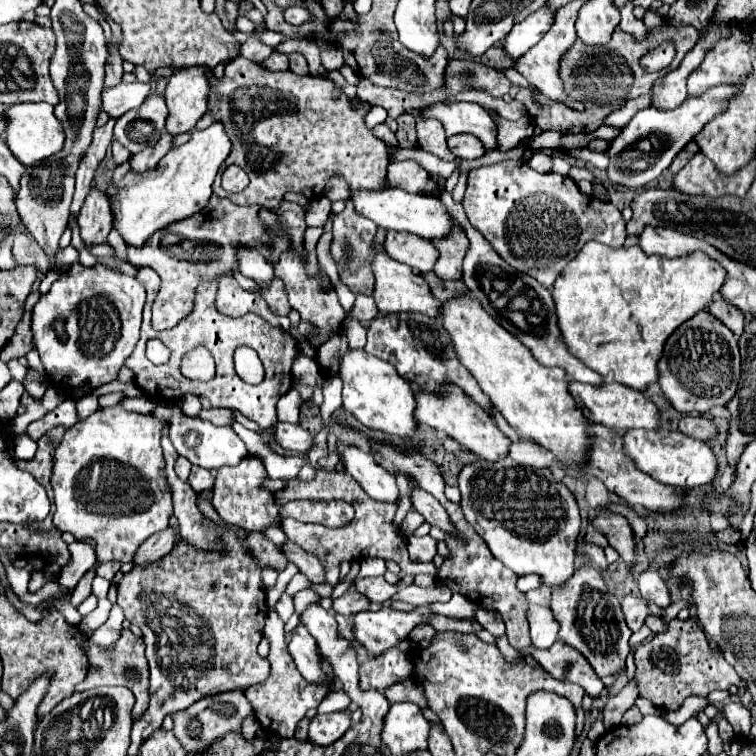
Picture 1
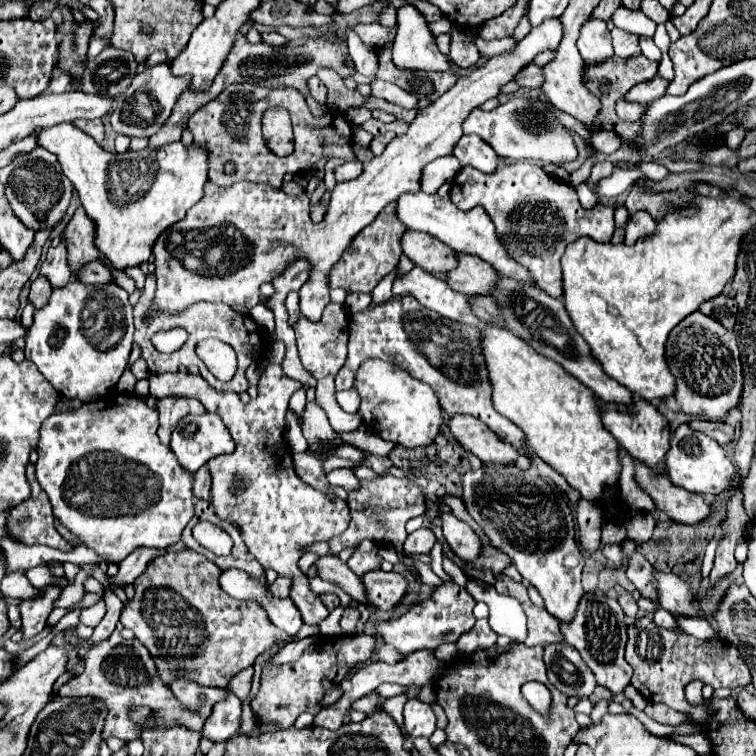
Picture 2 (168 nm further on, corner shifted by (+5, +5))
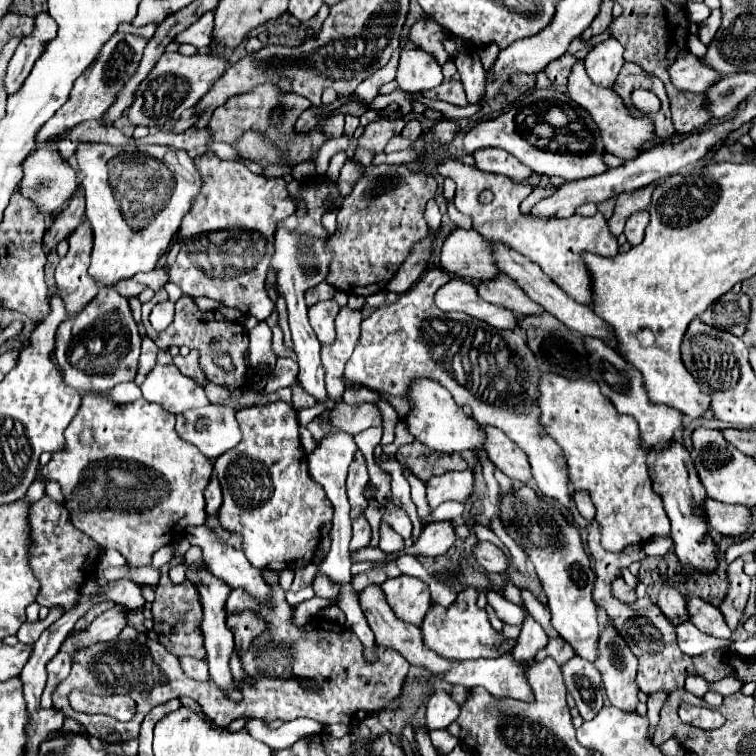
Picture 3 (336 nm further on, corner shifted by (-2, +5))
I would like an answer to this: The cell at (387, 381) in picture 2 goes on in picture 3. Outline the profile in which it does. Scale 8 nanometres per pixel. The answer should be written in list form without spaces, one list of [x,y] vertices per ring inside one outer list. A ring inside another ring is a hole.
[[[431,379],[413,381],[409,387],[409,401],[413,405],[413,411],[411,411],[411,417],[407,417],[405,421],[409,423],[409,429],[415,435],[415,439],[425,443],[429,449],[439,453],[453,453],[453,451],[463,453],[463,451],[483,449],[485,445],[483,427],[471,415],[465,415],[463,409],[453,401],[451,393],[439,383]]]

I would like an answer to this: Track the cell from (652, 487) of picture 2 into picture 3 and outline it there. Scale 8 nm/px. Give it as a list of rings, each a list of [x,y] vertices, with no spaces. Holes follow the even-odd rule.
[[[705,499],[705,511],[709,525],[729,537],[747,537],[753,533],[751,509],[743,505],[729,505],[715,499]]]

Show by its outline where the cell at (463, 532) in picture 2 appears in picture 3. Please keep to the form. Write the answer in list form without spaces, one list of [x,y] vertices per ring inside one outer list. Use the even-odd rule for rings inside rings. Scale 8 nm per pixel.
[[[479,541],[475,547],[475,559],[487,573],[505,573],[509,569],[507,555],[493,543]]]

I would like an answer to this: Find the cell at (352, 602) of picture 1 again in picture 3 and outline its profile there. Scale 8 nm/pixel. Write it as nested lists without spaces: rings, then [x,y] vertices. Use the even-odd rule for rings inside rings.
[[[319,571],[315,575],[311,587],[313,587],[313,591],[315,591],[317,597],[331,599],[331,597],[337,597],[339,595],[339,585],[335,585],[329,577],[323,577],[323,573],[319,573]]]

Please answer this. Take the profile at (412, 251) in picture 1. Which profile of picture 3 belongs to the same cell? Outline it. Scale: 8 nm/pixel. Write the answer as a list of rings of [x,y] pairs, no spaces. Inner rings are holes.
[[[455,229],[441,247],[441,267],[457,277],[495,279],[499,275],[491,243],[475,229]]]

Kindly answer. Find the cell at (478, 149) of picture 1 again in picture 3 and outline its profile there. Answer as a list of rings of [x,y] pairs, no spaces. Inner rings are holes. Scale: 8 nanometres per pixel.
[[[479,149],[479,151],[475,151],[473,157],[475,157],[475,163],[481,171],[499,173],[499,175],[511,177],[513,181],[525,181],[533,173],[515,155],[511,155],[503,149]]]

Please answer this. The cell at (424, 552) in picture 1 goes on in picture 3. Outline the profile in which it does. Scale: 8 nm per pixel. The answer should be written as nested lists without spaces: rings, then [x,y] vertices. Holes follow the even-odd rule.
[[[439,521],[423,527],[417,543],[413,543],[407,553],[413,555],[441,555],[455,543],[455,527],[451,521]]]

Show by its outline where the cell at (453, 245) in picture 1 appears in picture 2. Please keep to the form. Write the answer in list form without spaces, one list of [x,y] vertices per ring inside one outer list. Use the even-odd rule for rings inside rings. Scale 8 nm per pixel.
[[[456,253],[456,261],[456,269],[452,269],[452,273],[446,273],[448,285],[464,295],[490,295],[496,283],[492,265],[468,253]]]

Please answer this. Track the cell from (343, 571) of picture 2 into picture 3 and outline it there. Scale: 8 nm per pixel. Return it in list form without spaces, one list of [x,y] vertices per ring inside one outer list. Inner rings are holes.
[[[369,585],[361,595],[359,595],[359,603],[361,603],[361,609],[367,617],[367,623],[375,635],[375,643],[377,645],[383,645],[383,647],[389,647],[389,649],[395,649],[397,653],[401,653],[411,665],[417,665],[417,667],[425,667],[427,671],[431,671],[433,675],[439,675],[439,673],[447,673],[451,669],[451,661],[445,659],[445,657],[439,657],[435,651],[427,649],[427,645],[423,643],[423,633],[419,627],[415,625],[409,625],[405,621],[401,621],[387,605],[385,601],[385,595],[381,593],[381,587],[379,585]]]

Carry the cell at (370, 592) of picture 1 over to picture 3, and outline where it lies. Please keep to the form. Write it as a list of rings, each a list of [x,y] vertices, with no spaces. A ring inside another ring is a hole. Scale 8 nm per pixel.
[[[401,575],[395,579],[387,579],[381,585],[381,589],[387,597],[387,603],[397,613],[399,619],[403,619],[405,623],[421,625],[425,613],[431,607],[427,583],[423,583],[417,577]]]

